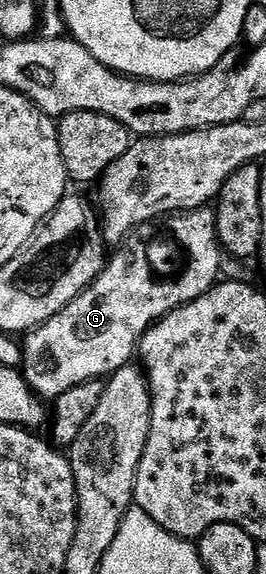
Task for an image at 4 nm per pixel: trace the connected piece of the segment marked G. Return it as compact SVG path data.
M210 208L179 212L139 226L121 243L119 250L122 251L109 259L106 269L83 294L76 296L68 308L52 316L52 320L25 335L20 369L31 390L43 400L53 400L64 396L68 388L76 388L76 384L84 384L93 378L105 379L120 368L131 365L138 352L138 343L154 323L213 288L219 281L218 269L224 259L214 215L215 211Z

